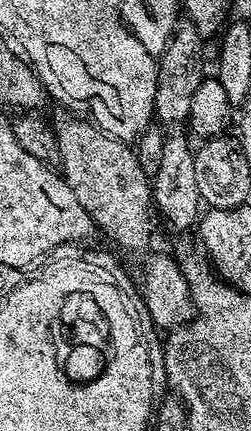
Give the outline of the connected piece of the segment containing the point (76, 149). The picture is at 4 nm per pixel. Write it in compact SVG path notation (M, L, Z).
M60 112L54 119L54 131L58 150L60 151L59 171L64 181L74 190L74 198L90 214L101 233L105 232L124 252L140 252L152 240L152 216L154 220L154 205L152 202L152 185L149 173L142 163L137 149L129 146L117 136L109 136L101 128L96 127L91 119L75 120L72 116Z

